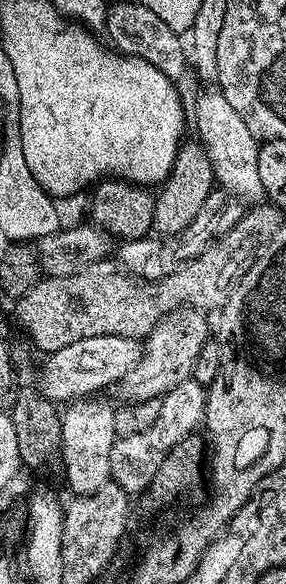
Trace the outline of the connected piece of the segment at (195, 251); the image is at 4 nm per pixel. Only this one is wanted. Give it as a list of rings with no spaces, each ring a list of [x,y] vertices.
[[[214,190],[207,198],[207,202],[203,202],[199,214],[191,218],[191,226],[187,226],[187,230],[179,230],[179,234],[174,236],[150,234],[138,240],[124,241],[116,249],[116,259],[138,280],[166,280],[168,276],[175,274],[175,270],[203,254],[203,250],[213,241],[227,235],[238,224],[242,215],[243,204],[238,197],[224,190]]]

